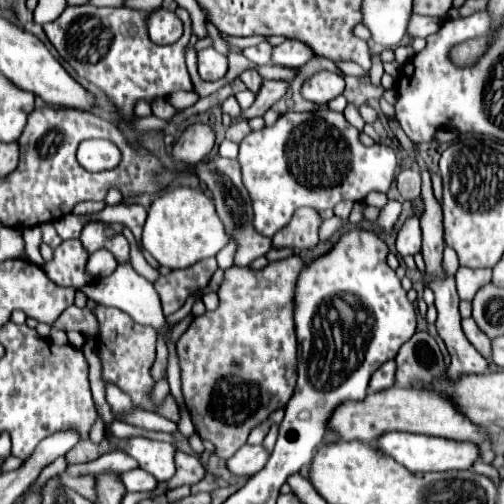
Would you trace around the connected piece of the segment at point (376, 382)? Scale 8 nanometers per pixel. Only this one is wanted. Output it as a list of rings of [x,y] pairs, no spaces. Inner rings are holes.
[[[395,360],[385,362],[379,370],[375,370],[375,374],[371,376],[369,382],[369,392],[379,392],[379,390],[387,390],[395,384]]]

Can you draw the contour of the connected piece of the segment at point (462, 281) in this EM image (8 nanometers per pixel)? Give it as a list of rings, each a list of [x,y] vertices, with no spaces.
[[[459,266],[457,274],[455,274],[456,289],[459,292],[461,300],[473,300],[475,292],[481,288],[481,284],[485,282],[485,276],[481,274],[483,270],[473,270],[473,268],[463,268]]]

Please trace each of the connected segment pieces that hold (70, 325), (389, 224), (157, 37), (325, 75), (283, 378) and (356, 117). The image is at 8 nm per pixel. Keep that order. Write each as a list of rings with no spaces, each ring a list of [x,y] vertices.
[[[69,306],[57,320],[53,326],[57,326],[59,330],[77,330],[77,332],[89,332],[93,336],[97,336],[97,324],[95,324],[95,316],[89,308],[77,308],[77,306]]]
[[[389,200],[387,206],[381,210],[377,222],[375,222],[377,232],[381,232],[381,234],[393,232],[395,224],[397,224],[397,220],[399,220],[399,214],[401,214],[401,204],[395,202],[395,200]]]
[[[163,6],[147,14],[147,32],[155,44],[173,44],[183,34],[183,24],[175,12],[165,10]]]
[[[319,70],[311,78],[305,80],[301,94],[305,100],[311,100],[315,104],[327,104],[329,100],[339,96],[343,88],[345,88],[345,82],[339,72]]]
[[[295,254],[291,258],[279,260],[279,262],[271,262],[267,268],[263,270],[251,270],[251,268],[239,268],[239,266],[231,266],[225,270],[225,282],[219,288],[219,308],[213,312],[205,312],[199,318],[193,318],[191,326],[185,330],[185,334],[181,336],[181,340],[177,342],[177,356],[179,356],[179,368],[181,368],[181,392],[183,392],[183,400],[185,406],[191,414],[191,420],[195,424],[197,434],[201,436],[201,440],[209,440],[215,446],[215,454],[219,458],[229,460],[245,442],[247,436],[253,428],[257,428],[263,420],[269,418],[271,412],[283,408],[295,388],[295,380],[297,380],[297,336],[295,336],[295,320],[293,320],[293,308],[295,308],[295,282],[299,278],[301,268],[305,266],[305,262]]]
[[[347,104],[347,108],[345,108],[343,114],[345,114],[345,118],[347,118],[349,124],[353,124],[357,130],[363,130],[365,122],[363,122],[363,118],[361,118],[361,114],[359,114],[359,108],[357,108],[355,104]]]

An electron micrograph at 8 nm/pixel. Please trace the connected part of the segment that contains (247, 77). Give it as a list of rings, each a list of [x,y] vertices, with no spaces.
[[[249,68],[249,70],[241,72],[239,78],[243,80],[243,84],[245,84],[251,92],[257,94],[257,90],[259,90],[259,86],[261,86],[261,76],[259,76],[259,72],[257,72],[255,68]]]

